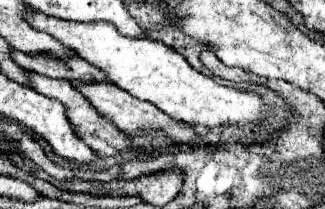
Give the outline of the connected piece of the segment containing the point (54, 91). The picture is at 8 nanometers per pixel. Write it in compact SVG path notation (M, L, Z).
M28 73L28 85L32 89L36 89L38 93L42 93L44 97L60 101L64 105L64 109L68 109L68 121L72 121L72 129L76 129L76 135L82 141L86 141L86 145L90 145L92 151L96 151L104 157L104 155L116 155L120 151L130 149L132 141L126 139L124 133L112 121L98 115L98 111L84 97L80 97L80 93L66 79L52 79L52 77L44 77L44 75L38 75L38 73Z

